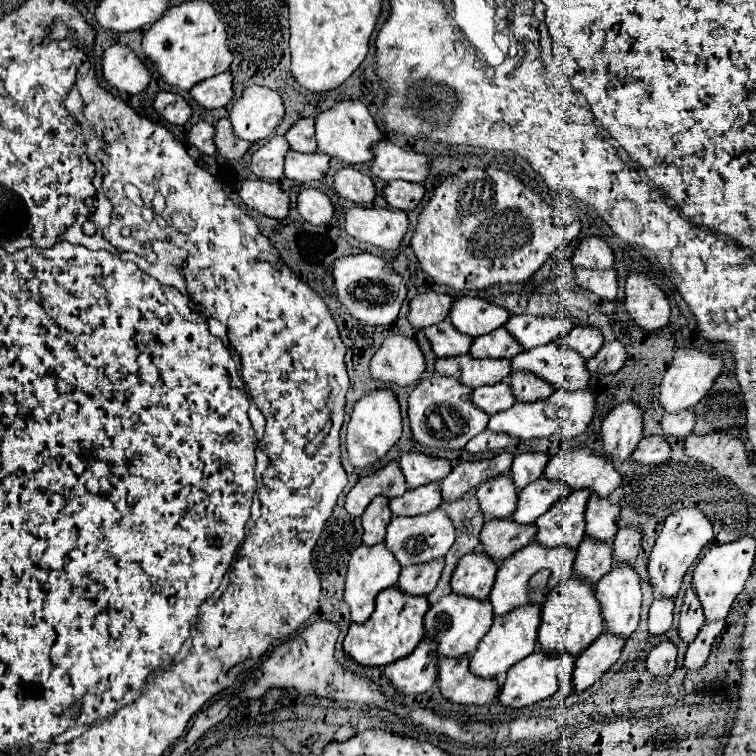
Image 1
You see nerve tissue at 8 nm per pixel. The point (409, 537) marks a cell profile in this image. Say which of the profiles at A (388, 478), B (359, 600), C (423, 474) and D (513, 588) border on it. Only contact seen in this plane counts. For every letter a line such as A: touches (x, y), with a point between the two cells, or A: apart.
A: apart
B: touches (392, 553)
C: apart
D: apart

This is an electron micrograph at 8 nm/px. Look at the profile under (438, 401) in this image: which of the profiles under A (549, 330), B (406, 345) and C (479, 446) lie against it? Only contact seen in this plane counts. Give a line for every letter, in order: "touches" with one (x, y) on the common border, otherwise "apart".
A: apart
B: touches (416, 382)
C: touches (474, 436)

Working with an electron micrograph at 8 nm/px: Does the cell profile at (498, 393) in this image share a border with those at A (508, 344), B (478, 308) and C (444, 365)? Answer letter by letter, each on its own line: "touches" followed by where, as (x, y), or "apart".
A: apart
B: apart
C: touches (489, 385)

